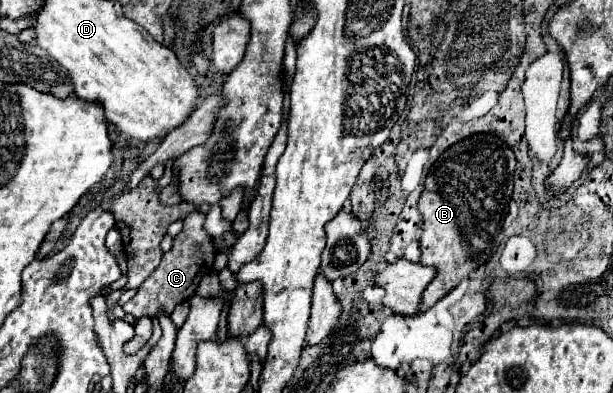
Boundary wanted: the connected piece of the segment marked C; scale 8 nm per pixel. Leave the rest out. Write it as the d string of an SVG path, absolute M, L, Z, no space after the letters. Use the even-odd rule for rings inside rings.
M193 212L187 220L183 220L185 226L183 230L175 236L173 240L173 248L163 254L161 264L155 268L155 272L141 284L141 288L137 290L137 294L123 306L123 310L127 314L133 314L135 318L141 316L157 316L157 312L161 308L165 308L165 312L173 312L173 308L179 302L189 300L189 296L195 294L201 276L213 270L213 260L215 260L215 246L211 244L211 236L203 230L203 222L205 222L205 214L201 212Z

